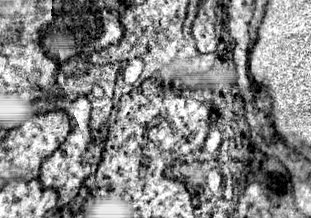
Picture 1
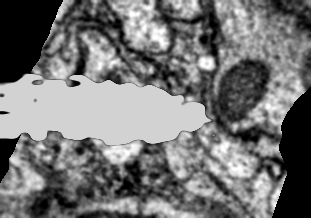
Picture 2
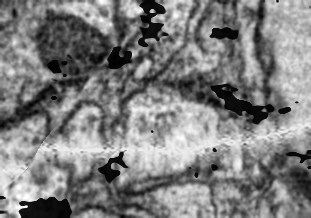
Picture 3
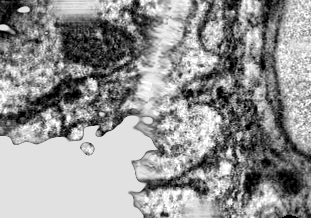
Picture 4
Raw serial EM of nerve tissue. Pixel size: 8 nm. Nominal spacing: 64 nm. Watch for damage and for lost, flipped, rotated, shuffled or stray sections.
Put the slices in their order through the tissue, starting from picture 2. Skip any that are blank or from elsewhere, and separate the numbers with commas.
2, 4, 3, 1

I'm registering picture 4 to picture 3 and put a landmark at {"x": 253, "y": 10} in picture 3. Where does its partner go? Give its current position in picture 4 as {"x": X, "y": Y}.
{"x": 252, "y": 12}

